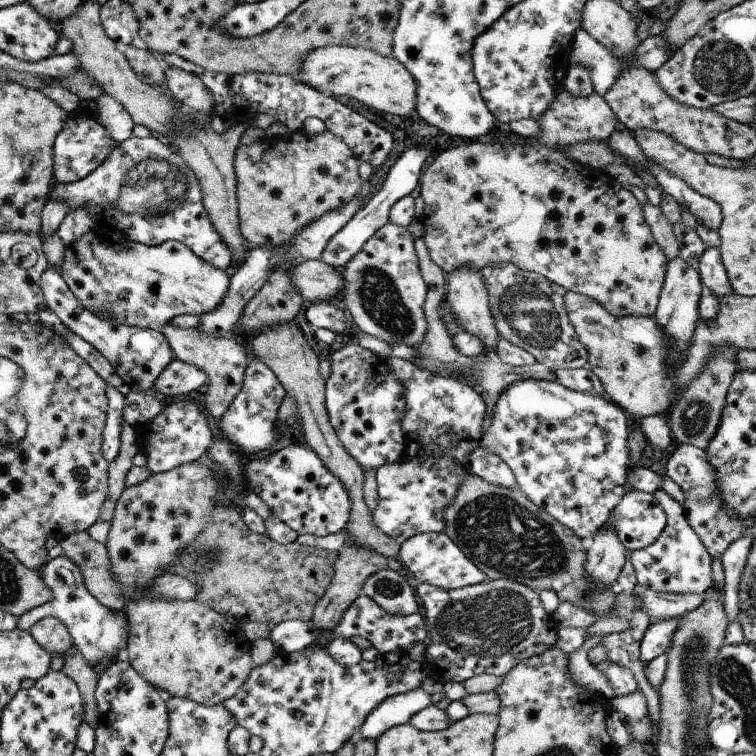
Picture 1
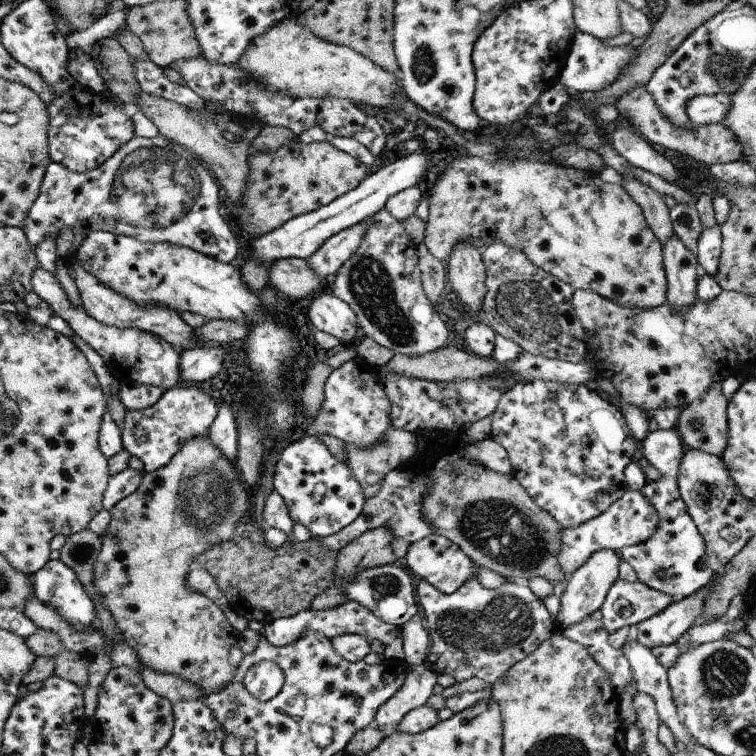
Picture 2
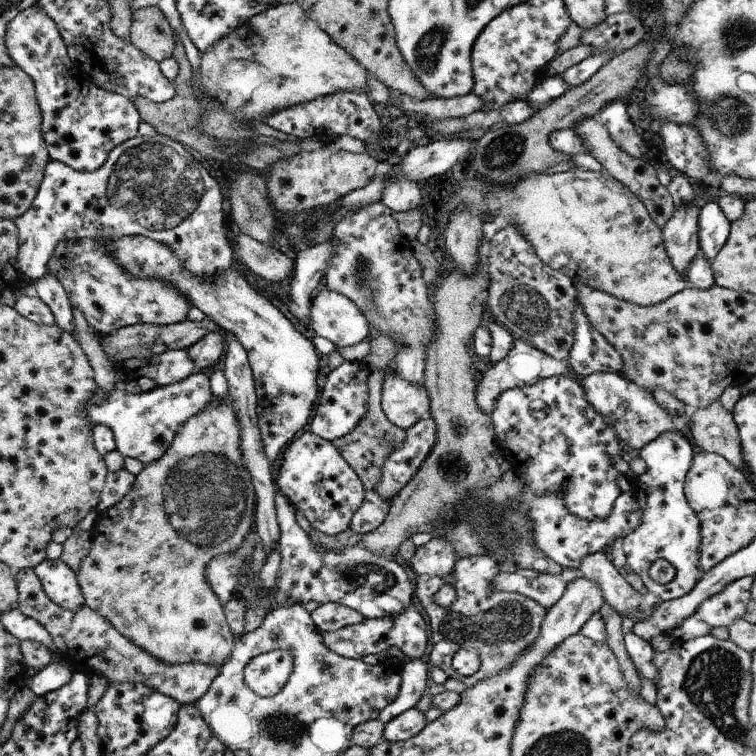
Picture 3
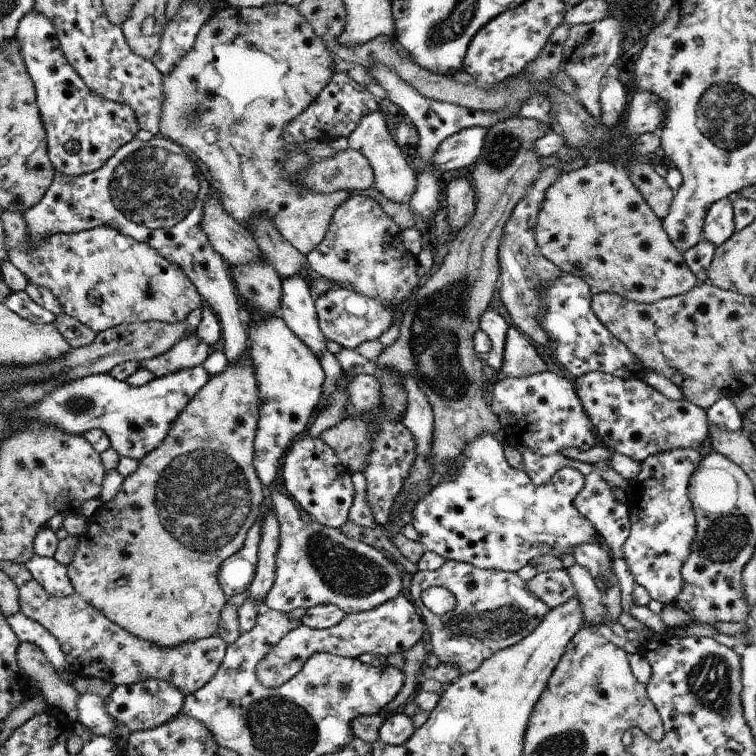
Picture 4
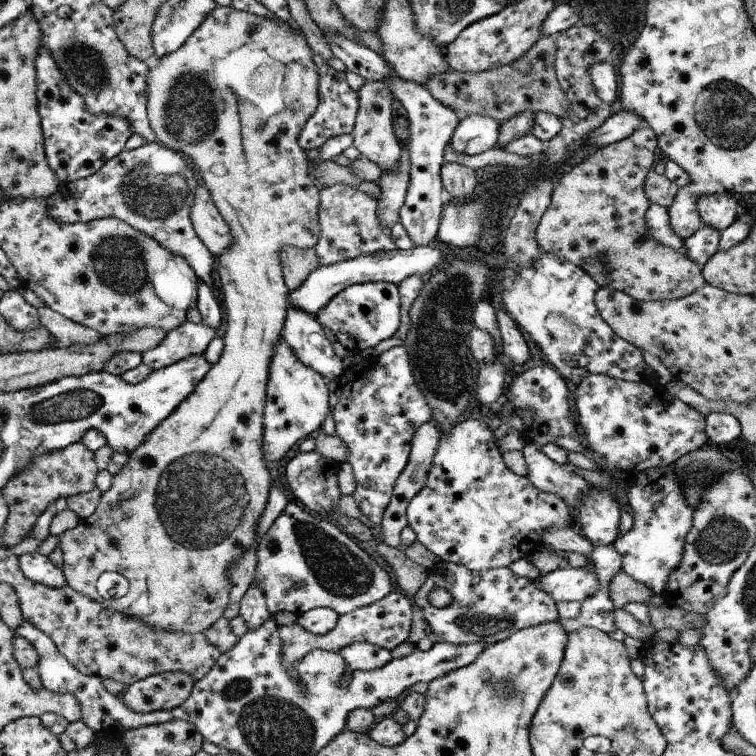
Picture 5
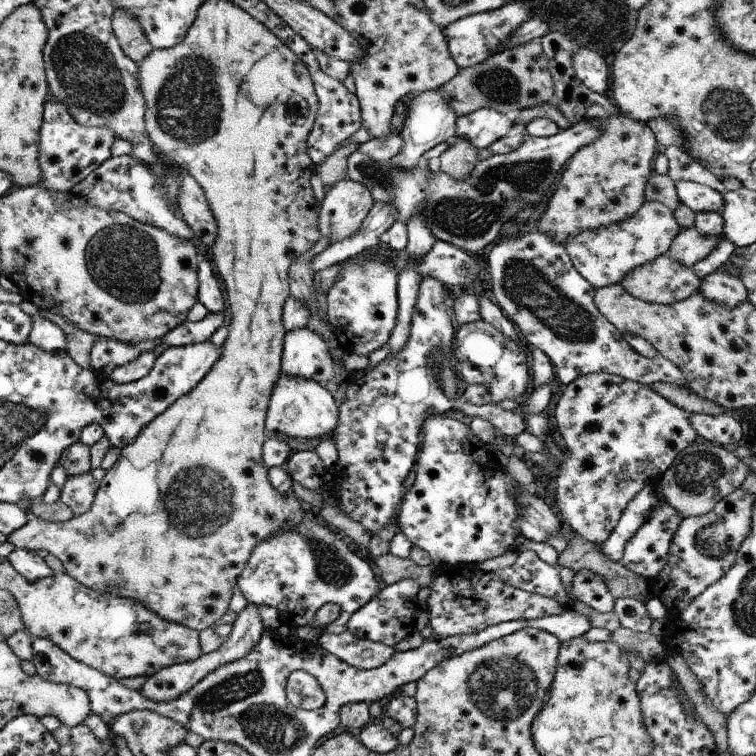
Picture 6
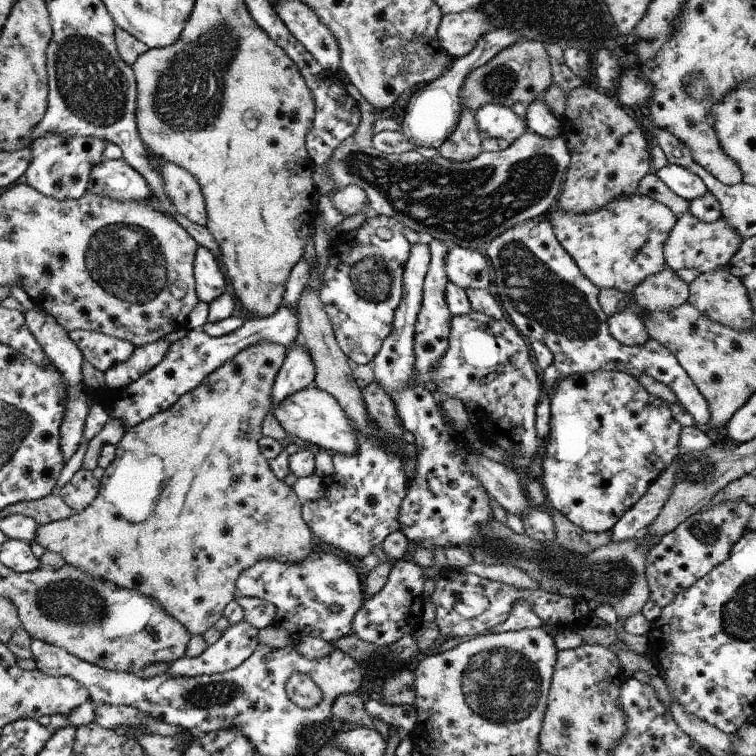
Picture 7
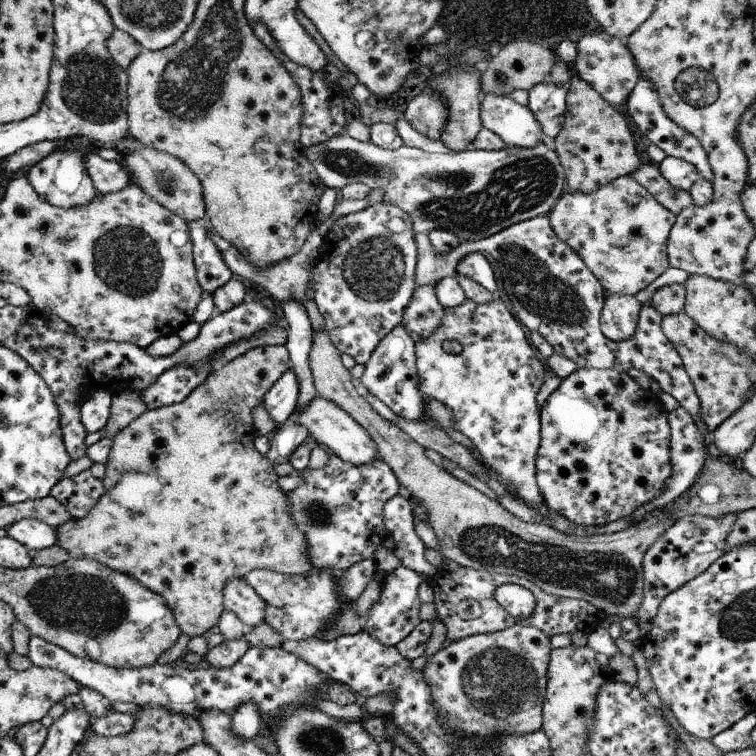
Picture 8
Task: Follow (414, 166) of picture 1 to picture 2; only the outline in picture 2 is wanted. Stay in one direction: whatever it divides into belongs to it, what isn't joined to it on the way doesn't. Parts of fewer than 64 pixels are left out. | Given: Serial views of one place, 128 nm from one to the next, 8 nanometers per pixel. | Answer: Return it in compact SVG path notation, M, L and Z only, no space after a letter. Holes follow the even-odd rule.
M366 218L363 222L354 224L331 236L324 244L306 259L308 266L322 278L331 279L346 260L360 248L360 243L366 234Z

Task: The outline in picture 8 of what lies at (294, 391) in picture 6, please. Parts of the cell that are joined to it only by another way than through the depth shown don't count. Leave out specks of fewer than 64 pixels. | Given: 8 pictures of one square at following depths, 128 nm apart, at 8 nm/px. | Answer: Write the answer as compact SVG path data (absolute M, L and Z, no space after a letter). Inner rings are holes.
M317 395L314 400L310 400L306 406L298 408L296 422L300 422L306 430L308 436L313 437L321 447L328 447L330 452L354 466L364 466L374 460L381 458L378 454L378 446L372 440L372 436L356 422L347 412L344 412L340 406L330 400Z

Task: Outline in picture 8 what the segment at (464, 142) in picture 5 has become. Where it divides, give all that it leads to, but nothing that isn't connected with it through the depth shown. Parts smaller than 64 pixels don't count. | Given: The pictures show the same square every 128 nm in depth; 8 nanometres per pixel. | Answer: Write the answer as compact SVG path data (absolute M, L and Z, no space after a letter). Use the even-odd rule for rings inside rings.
M494 94L482 95L480 105L481 123L486 130L494 132L504 140L506 147L510 148L534 148L542 142L549 142L542 132L540 122L536 122L536 116L527 106L521 106L510 96L494 96Z

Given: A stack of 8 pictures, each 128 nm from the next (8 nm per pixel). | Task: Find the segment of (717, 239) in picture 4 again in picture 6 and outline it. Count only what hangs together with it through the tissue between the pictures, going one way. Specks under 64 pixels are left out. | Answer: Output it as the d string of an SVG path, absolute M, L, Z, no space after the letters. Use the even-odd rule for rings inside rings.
M675 182L681 204L686 204L690 212L716 212L722 214L724 200L720 192L697 182Z

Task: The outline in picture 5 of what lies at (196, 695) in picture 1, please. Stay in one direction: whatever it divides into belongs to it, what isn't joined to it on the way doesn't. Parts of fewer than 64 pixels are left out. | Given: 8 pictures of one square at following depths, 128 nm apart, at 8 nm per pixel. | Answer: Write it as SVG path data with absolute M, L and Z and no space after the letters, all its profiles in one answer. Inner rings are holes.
M220 5L206 16L206 20L192 32L192 36L176 52L172 52L160 60L153 57L149 62L149 68L148 80L146 80L146 84L148 84L148 88L146 88L146 92L148 92L147 116L157 141L171 148L174 152L182 152L184 156L188 156L196 164L202 184L209 190L216 208L220 211L222 218L226 220L230 234L234 238L234 244L217 258L216 269L219 295L224 308L226 308L226 316L228 316L226 318L226 333L223 337L224 352L222 352L220 360L210 367L208 374L196 385L192 394L180 402L180 406L150 432L150 436L146 438L146 442L142 442L142 446L138 446L132 454L129 454L128 464L114 475L112 486L107 492L103 492L94 514L81 520L76 528L59 534L57 546L62 548L64 562L61 569L67 580L67 585L76 592L83 593L84 596L91 597L95 601L101 600L98 591L96 591L98 578L104 572L118 572L128 579L129 590L121 598L101 600L104 608L132 616L136 620L140 619L146 626L158 628L158 630L198 634L208 630L224 614L229 602L230 588L232 588L226 570L232 562L240 560L244 556L244 552L254 544L256 532L258 532L258 520L266 508L269 492L274 482L274 474L266 468L266 462L264 462L262 438L269 361L272 360L276 344L281 338L289 304L287 298L290 290L283 277L280 252L284 246L311 249L316 246L320 238L318 208L320 208L321 187L315 181L314 175L310 173L310 161L306 158L304 149L298 144L298 136L300 136L304 124L316 112L318 106L319 78L312 48L310 48L306 38L293 29L287 21L276 16L266 18L266 16Z

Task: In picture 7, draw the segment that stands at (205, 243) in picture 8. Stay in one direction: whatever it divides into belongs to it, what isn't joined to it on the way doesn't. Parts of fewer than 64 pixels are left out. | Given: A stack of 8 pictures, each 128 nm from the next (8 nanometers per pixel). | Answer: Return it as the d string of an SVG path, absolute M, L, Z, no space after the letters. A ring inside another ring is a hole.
M199 246L194 261L195 291L200 301L212 304L226 292L225 271L222 264L206 247Z

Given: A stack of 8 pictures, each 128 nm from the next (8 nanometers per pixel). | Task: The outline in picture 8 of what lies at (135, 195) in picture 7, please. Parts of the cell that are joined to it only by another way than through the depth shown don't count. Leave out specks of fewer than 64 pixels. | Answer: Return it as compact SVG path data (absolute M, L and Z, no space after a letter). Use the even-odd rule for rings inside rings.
M97 148L84 156L84 164L91 175L98 194L105 195L120 192L128 188L131 183L131 174L120 158L108 161L98 155Z

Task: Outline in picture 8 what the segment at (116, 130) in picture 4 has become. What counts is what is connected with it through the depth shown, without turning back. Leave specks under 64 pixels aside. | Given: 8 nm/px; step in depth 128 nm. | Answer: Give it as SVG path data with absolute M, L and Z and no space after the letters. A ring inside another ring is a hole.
M85 140L70 141L66 147L58 147L52 153L45 155L40 162L27 170L26 177L31 181L39 196L56 207L86 206L98 196L98 190L92 182L91 175L87 172L87 165L84 164L84 156L92 152L93 148L97 147Z

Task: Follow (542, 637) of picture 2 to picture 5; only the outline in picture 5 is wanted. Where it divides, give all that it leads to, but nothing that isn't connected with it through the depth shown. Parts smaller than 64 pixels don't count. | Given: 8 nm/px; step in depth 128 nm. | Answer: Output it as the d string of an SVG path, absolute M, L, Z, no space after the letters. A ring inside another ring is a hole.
M437 560L436 564L428 571L424 584L420 590L412 596L416 607L422 610L422 614L428 623L428 631L434 632L448 644L472 644L472 642L482 642L486 646L503 641L506 635L513 635L515 632L544 622L552 622L559 619L557 604L537 587L534 581L516 575L510 568L502 567L485 571L473 571L466 568L459 568L454 563L446 563ZM444 589L452 594L452 602L446 608L434 608L428 600L432 590Z

